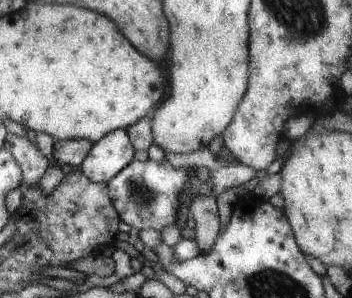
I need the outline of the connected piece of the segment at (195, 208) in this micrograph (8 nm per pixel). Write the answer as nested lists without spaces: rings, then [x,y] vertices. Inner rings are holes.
[[[194,195],[189,206],[189,215],[194,217],[196,225],[196,241],[200,251],[205,252],[212,249],[220,232],[220,217],[218,216],[218,205],[216,199],[210,195]]]

